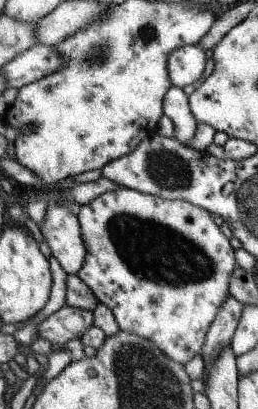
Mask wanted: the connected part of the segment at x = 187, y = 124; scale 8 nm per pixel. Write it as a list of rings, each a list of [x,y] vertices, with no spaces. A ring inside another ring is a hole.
[[[171,85],[166,90],[161,101],[161,110],[173,125],[172,139],[188,147],[198,123],[190,113],[187,97],[180,88]]]

